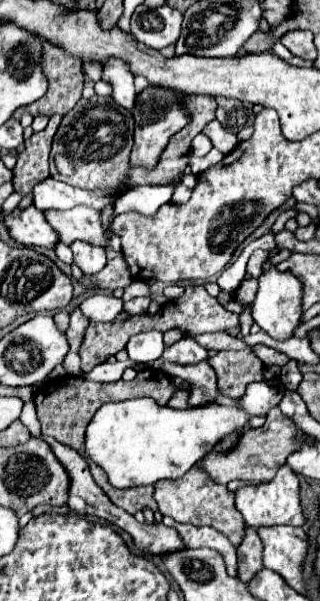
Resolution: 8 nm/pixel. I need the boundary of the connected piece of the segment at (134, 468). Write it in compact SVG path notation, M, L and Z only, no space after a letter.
M274 382L248 384L240 406L224 408L208 404L200 408L174 410L160 406L152 398L134 398L100 406L86 430L86 452L108 474L114 488L148 486L158 480L182 478L196 462L200 462L222 438L240 430L256 414L266 414L284 396L284 386Z

